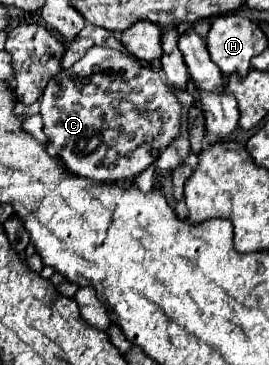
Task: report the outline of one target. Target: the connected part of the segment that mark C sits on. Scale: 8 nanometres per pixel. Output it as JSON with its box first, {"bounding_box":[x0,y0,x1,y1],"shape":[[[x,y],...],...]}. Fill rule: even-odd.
{"bounding_box":[41,47,181,183],"shape":[[[91,47],[83,59],[71,69],[63,69],[55,75],[41,97],[43,131],[51,141],[55,153],[65,161],[65,167],[81,177],[93,181],[113,181],[121,183],[125,177],[133,177],[149,167],[161,151],[179,133],[179,113],[181,105],[173,95],[173,89],[163,81],[163,77],[151,67],[143,65],[135,57],[127,57],[121,51]]]}

